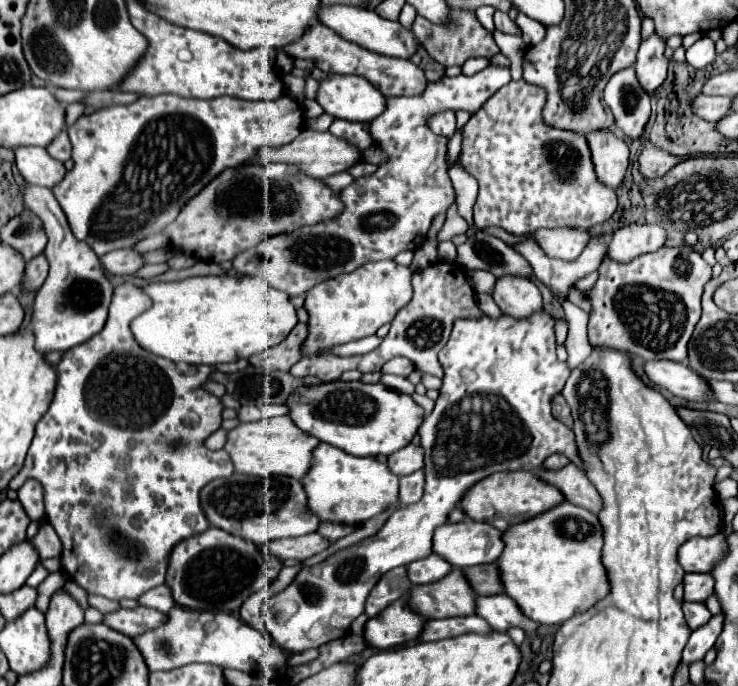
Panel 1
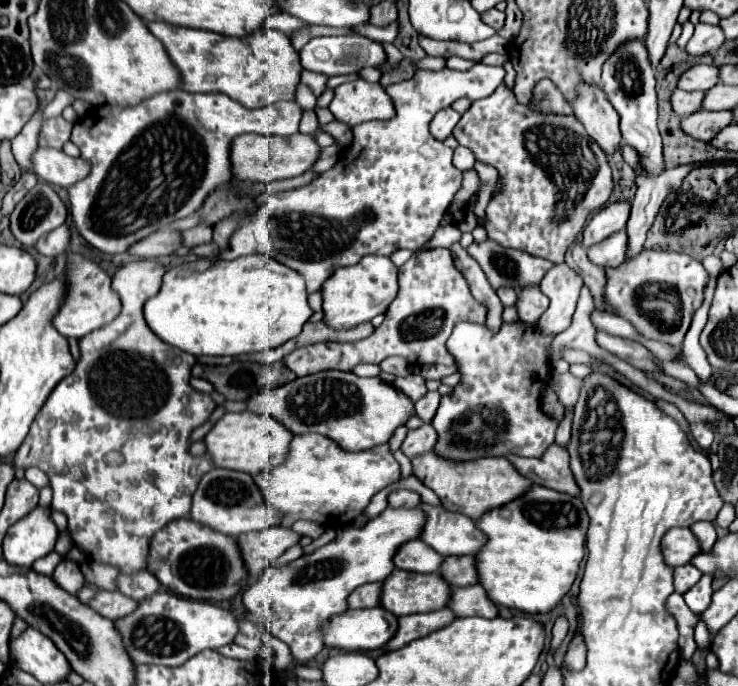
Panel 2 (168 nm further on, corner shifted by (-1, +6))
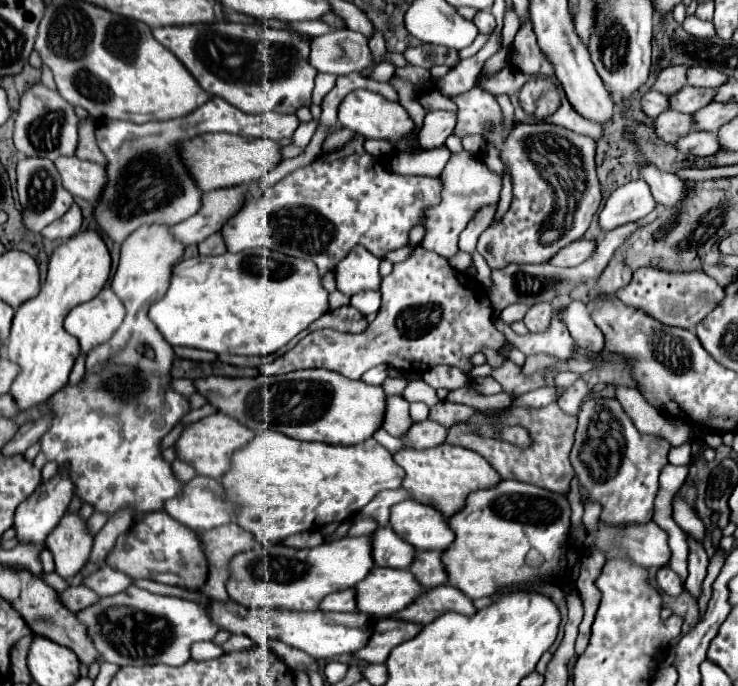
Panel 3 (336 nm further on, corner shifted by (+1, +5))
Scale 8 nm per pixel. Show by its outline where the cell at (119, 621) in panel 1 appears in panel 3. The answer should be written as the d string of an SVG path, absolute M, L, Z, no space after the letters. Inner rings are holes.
M86 585L80 587L68 587L64 593L60 593L60 599L66 603L66 607L70 607L70 611L78 613L90 605L96 605L100 601L98 593L94 593L92 589L88 589Z

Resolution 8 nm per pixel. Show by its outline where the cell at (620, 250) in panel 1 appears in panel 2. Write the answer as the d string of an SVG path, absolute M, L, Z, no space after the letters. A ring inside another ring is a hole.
M620 230L612 236L608 236L604 242L598 242L596 246L588 248L588 260L592 264L604 266L604 268L612 268L612 266L620 266L626 258L626 230Z

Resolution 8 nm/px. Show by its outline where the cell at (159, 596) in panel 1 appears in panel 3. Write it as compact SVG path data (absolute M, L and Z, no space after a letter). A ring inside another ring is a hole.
M106 565L106 567L98 569L96 573L92 573L84 581L84 585L88 585L92 591L96 591L102 597L108 597L108 595L116 595L116 593L126 591L130 585L134 585L134 579L122 571Z

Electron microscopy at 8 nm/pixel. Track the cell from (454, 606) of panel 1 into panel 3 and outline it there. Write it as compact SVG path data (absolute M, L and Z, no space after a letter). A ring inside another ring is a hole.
M374 567L370 575L358 583L358 609L370 617L392 617L412 605L422 593L422 585L408 569Z

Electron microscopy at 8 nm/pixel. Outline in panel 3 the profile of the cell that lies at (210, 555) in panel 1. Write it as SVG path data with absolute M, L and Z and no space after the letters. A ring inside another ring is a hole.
M166 511L146 515L146 519L134 523L128 533L120 535L106 563L114 569L126 571L134 579L152 579L190 591L200 591L208 579L208 557L198 533L172 519Z

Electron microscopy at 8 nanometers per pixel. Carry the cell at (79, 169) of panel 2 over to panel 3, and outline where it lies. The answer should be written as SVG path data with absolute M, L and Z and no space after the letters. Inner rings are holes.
M76 155L58 157L54 165L66 191L92 203L98 199L98 191L102 191L102 183L106 183L106 171L102 165L94 161L82 161Z

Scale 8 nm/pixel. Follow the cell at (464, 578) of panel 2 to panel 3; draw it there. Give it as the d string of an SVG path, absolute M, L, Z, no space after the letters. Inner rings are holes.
M418 551L410 571L416 575L424 589L434 589L448 583L448 573L442 565L442 551Z

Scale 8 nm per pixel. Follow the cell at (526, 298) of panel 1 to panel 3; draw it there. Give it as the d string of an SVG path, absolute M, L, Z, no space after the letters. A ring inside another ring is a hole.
M536 303L528 309L526 317L524 317L524 323L528 327L528 331L542 331L548 327L550 323L550 303Z

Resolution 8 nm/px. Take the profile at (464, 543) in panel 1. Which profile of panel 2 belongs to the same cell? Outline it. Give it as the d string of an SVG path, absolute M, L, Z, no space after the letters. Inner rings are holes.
M420 504L424 508L426 522L424 530L420 532L420 540L426 542L442 556L462 556L462 554L476 554L480 546L486 542L486 536L476 528L474 520L466 518L458 512L448 512L442 506Z

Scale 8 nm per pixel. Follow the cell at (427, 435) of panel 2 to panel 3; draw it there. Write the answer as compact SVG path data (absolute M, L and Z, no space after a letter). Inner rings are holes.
M426 419L426 421L414 423L410 427L410 431L406 433L406 439L404 439L404 447L416 447L416 449L436 447L446 441L446 435L448 435L446 427L442 427L436 421Z

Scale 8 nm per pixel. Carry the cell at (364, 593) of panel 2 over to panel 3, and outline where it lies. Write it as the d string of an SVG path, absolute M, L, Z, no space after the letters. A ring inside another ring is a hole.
M346 589L346 591L338 591L334 595L328 595L326 599L322 599L322 611L356 611L356 591L354 589Z

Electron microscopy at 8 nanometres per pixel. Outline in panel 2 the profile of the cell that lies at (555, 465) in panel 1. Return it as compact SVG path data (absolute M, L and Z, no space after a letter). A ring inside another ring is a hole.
M572 406L566 408L564 420L558 424L558 432L556 432L556 442L558 444L566 444L570 440L570 426L572 426Z

